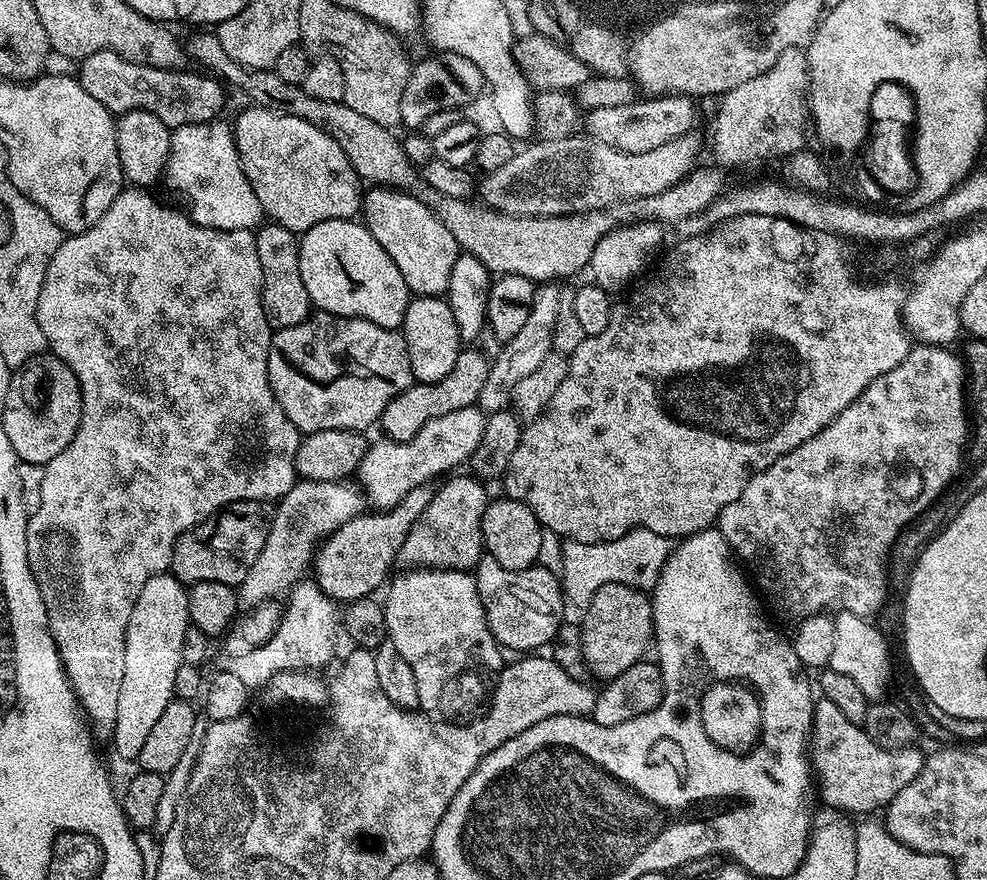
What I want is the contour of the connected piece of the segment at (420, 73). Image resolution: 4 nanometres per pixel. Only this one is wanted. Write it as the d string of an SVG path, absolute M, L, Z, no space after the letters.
M436 52L431 55L412 64L406 90L402 90L400 124L408 127L408 130L423 129L423 124L431 116L436 116L439 112L452 112L455 108L464 108L486 92L482 70L478 70L478 66L470 62L470 58L462 58L462 54L453 52Z

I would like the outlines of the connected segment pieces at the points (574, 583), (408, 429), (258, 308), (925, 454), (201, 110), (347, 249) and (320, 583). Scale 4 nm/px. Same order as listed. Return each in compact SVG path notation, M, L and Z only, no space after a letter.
M635 528L617 540L604 540L600 544L564 540L559 547L562 550L562 566L558 575L564 589L564 599L569 605L587 606L594 594L607 583L624 583L643 590L655 588L660 571L672 556L674 540L671 536L654 534L654 530Z
M465 347L458 354L458 362L454 362L454 370L450 370L446 378L429 384L413 382L406 390L402 390L402 394L394 397L380 415L378 428L384 431L381 433L389 440L406 442L414 438L414 434L418 434L426 422L434 422L434 418L442 418L442 414L450 414L453 410L473 407L479 401L482 386L486 386L490 360L472 348L475 347Z
M135 186L125 187L118 198L110 202L110 210L106 210L90 230L73 232L64 239L54 258L50 258L36 311L45 345L52 355L66 362L78 378L82 390L82 418L78 422L78 434L74 434L70 446L66 446L58 458L43 465L40 505L28 517L28 560L48 611L48 628L52 631L60 661L64 663L64 673L68 675L89 725L98 730L111 730L118 718L118 693L122 691L122 674L126 670L126 626L130 626L134 602L150 578L171 569L178 538L228 504L243 500L279 501L298 481L296 455L302 434L294 422L286 418L282 406L274 398L268 377L268 351L274 329L264 313L264 279L258 262L255 231L247 228L223 232L195 224L192 217L181 209L180 213L178 209L155 200L152 194Z
M916 346L908 351L906 358L898 362L892 370L886 370L868 386L840 414L826 425L814 438L802 442L790 454L778 458L766 470L754 474L746 482L746 490L722 510L718 527L733 553L742 561L743 567L750 573L759 595L766 601L767 607L777 612L784 620L799 622L820 613L835 614L849 612L865 618L875 617L875 612L884 604L888 596L888 580L884 577L884 567L890 561L892 544L900 533L913 523L925 509L935 505L940 499L940 491L951 482L960 468L960 459L966 456L966 436L964 440L964 412L966 416L966 369L963 359L944 360L945 349L940 346Z
M98 50L98 54L90 54L85 60L79 61L78 68L82 90L91 94L97 102L102 102L102 106L106 106L113 117L130 110L150 110L150 114L162 118L168 128L175 130L191 124L209 124L221 115L220 111L224 108L225 85L211 74L142 66L114 54L114 50Z
M355 219L318 222L318 226L302 233L298 243L298 270L302 274L302 286L306 286L306 294L319 311L335 316L357 316L359 320L369 320L383 328L399 329L403 325L410 299L406 278L402 278L402 270L394 266L394 258L378 246L378 238L374 238L363 223Z
M432 482L414 486L414 490L410 490L410 494L406 494L406 498L402 498L402 502L398 502L393 508L373 511L373 516L360 515L325 535L322 540L324 545L320 549L317 547L314 552L316 587L337 602L371 597L380 587L381 591L389 579L388 571L391 570L392 563L397 563L406 534L414 526L414 522L418 522L422 510L430 506L430 498L434 498L436 490L437 485Z

